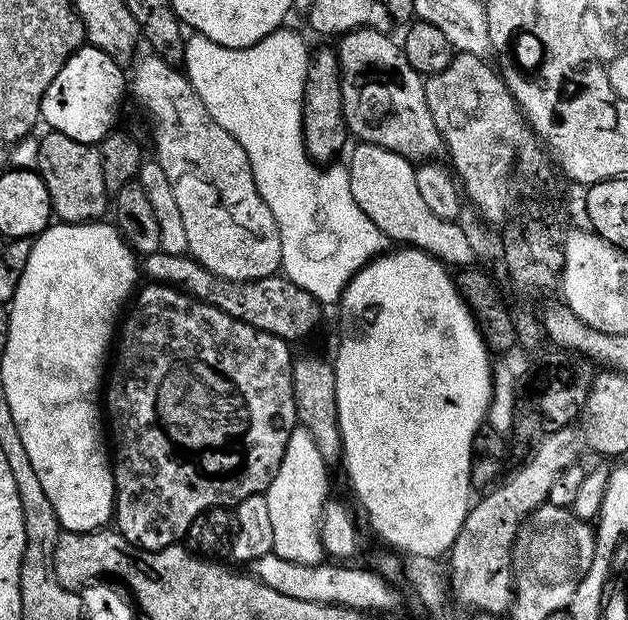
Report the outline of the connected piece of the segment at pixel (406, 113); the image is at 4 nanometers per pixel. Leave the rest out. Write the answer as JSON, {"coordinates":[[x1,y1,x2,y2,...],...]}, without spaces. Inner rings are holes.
{"coordinates":[[355,28,335,44,341,67,345,127,350,137,358,136,358,141,383,146,411,162,429,162,443,152,437,119,427,106,425,80,407,62,404,47,391,37,370,28]]}

